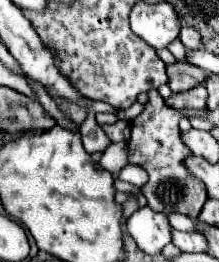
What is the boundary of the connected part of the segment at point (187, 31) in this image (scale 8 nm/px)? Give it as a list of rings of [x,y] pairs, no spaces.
[[[183,27],[179,39],[181,39],[181,43],[183,43],[187,49],[201,49],[201,35],[199,35],[199,31],[193,29],[193,27]]]

